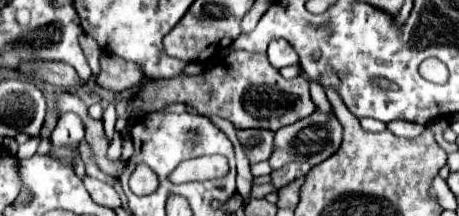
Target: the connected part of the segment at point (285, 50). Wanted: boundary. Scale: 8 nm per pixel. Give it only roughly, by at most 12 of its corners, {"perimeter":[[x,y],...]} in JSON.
{"perimeter":[[271,40],[267,56],[273,68],[299,64],[291,44]]}

